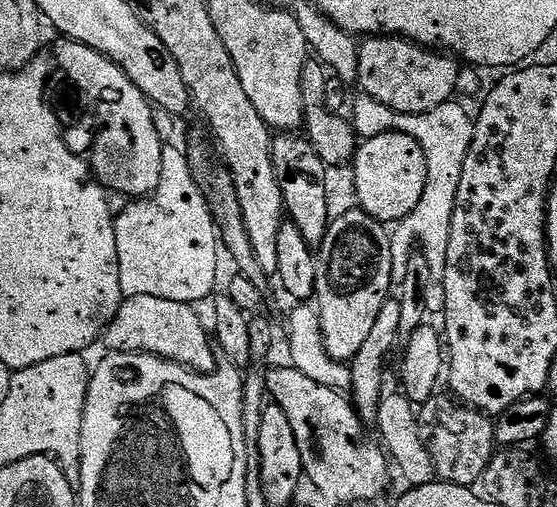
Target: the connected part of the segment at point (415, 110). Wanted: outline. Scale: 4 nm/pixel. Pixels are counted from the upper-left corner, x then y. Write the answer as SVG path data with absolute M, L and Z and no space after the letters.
M368 36L359 43L358 76L356 82L369 98L378 100L386 108L399 114L429 114L434 108L453 101L456 88L461 85L459 72L461 67L455 57L444 52L437 52L427 46L417 46L407 38L395 36Z

